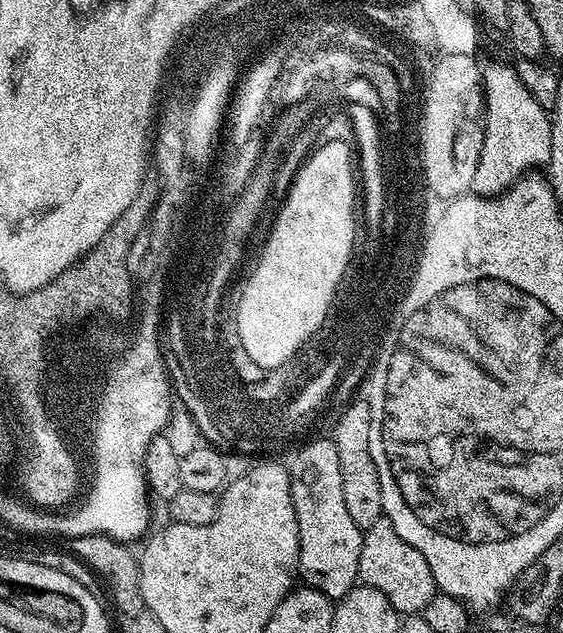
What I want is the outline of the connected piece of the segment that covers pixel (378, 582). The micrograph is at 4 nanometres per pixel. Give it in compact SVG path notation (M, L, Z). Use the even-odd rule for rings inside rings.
M383 515L366 528L361 542L361 558L359 559L359 584L373 586L373 590L381 590L385 598L401 614L419 614L429 606L431 599L437 595L435 579L429 570L429 562L421 558L421 550L413 550L397 530Z

